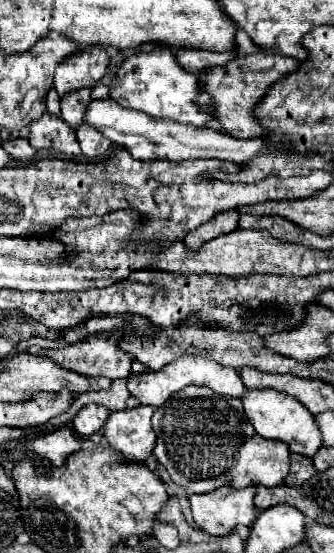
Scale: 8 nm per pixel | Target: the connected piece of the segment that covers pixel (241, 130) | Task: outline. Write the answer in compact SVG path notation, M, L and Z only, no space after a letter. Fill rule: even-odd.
M255 52L249 56L235 56L225 66L213 66L203 72L199 72L197 78L197 90L207 92L213 102L213 116L219 120L221 128L237 138L261 138L263 128L253 120L251 112L253 106L259 102L259 98L267 92L271 84L275 84L281 76L295 72L297 60L275 54L275 52Z

